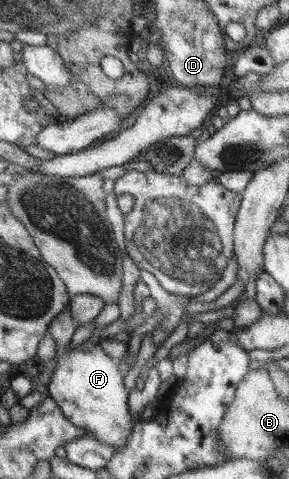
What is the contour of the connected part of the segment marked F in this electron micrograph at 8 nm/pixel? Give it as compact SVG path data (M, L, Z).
M81 344L70 351L57 349L62 358L53 369L48 392L62 409L64 416L77 427L86 429L89 434L106 444L116 447L116 451L126 446L130 439L133 419L128 406L128 390L123 384L123 373L118 367L118 358L109 356L98 344Z

